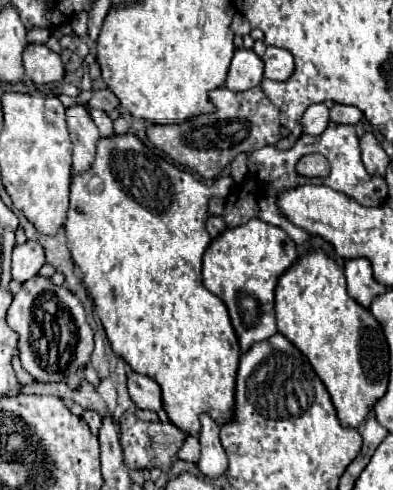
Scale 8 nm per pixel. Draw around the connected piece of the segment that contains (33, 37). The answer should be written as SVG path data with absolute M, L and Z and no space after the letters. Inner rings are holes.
M30 28L30 30L28 30L28 42L46 44L48 38L50 38L50 30L48 30L48 28Z

